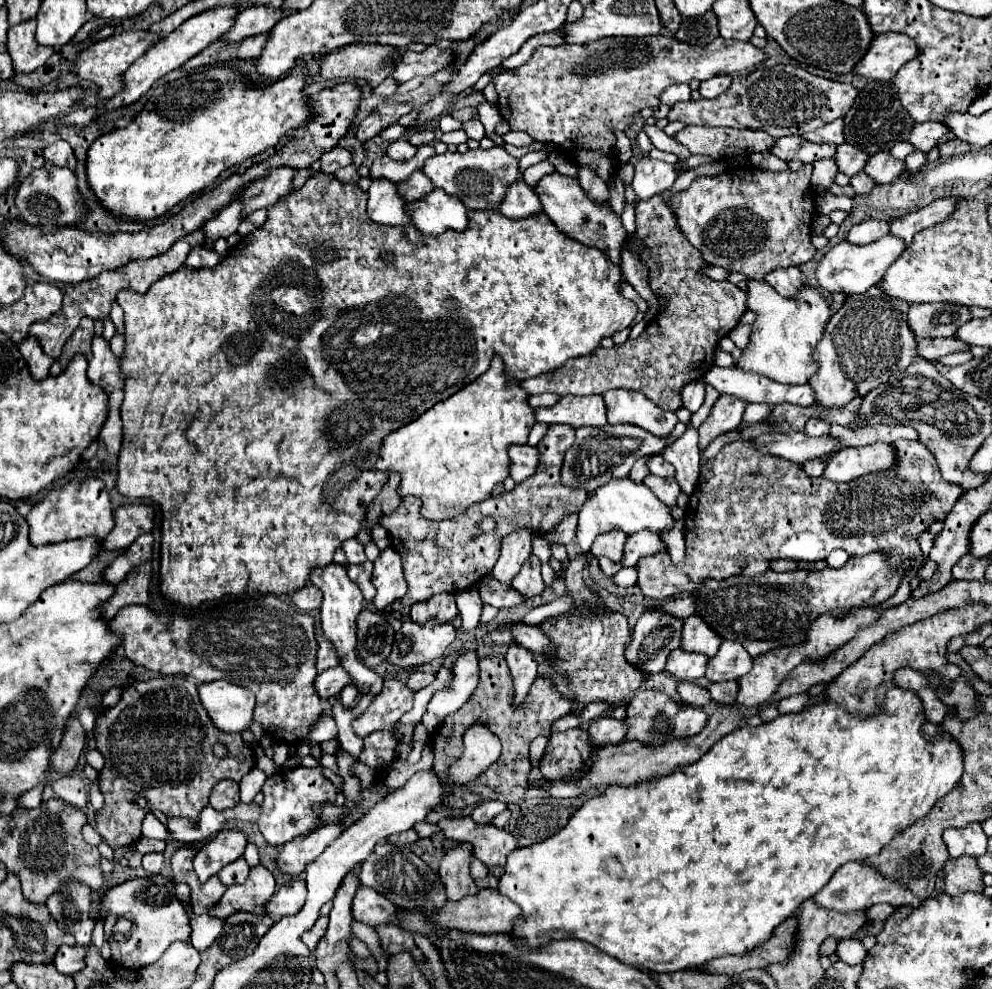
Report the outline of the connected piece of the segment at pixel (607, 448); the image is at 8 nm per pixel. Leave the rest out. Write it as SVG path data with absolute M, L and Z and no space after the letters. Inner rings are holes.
M616 423L604 427L580 427L576 429L576 441L568 449L562 465L562 483L568 487L580 487L584 491L592 491L596 485L608 483L614 477L628 477L634 461L644 455L662 453L666 449L666 437L656 437L650 431L630 425Z

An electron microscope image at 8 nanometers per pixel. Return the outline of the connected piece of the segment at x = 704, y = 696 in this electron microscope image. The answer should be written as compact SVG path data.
M678 683L678 693L680 693L684 703L694 705L694 707L706 707L712 699L708 689L704 689L696 683Z

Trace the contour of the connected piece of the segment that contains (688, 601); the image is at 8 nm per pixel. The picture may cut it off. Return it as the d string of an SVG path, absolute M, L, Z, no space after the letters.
M692 595L676 597L676 599L672 599L672 601L664 601L664 603L660 603L658 607L664 609L666 613L672 613L674 617L688 619L690 615L696 613L696 597L692 597Z

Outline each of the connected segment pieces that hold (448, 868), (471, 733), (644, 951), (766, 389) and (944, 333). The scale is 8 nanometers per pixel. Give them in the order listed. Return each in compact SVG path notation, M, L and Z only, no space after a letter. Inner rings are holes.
M462 843L450 849L442 859L438 875L446 889L448 901L460 901L466 895L478 893L478 887L468 869L470 857L472 857L472 847L468 847L468 843Z
M474 723L464 735L464 753L450 763L448 781L452 785L462 785L476 781L476 777L488 769L500 755L500 739L480 723Z
M892 689L888 691L882 705L884 711L868 719L850 715L834 703L820 703L800 713L778 715L772 723L764 723L760 727L744 725L732 735L720 739L716 747L712 747L706 755L702 755L696 763L688 767L678 767L670 775L658 779L652 777L632 787L612 785L602 795L586 801L560 833L548 837L544 843L514 849L508 855L504 875L500 877L496 889L502 895L514 899L522 909L522 915L514 919L514 927L510 931L512 939L516 939L516 947L542 947L544 941L548 941L550 937L548 933L562 933L564 937L590 941L590 945L598 947L600 951L612 955L614 959L630 967L646 969L652 973L674 973L700 967L722 955L744 955L756 949L758 945L764 945L772 931L786 917L790 917L792 911L800 907L800 903L820 891L840 865L848 861L868 861L876 857L896 833L926 817L932 805L940 797L944 797L962 777L964 761L962 749L956 741L952 741L946 733L936 735L932 743L922 739L920 727L926 721L926 715L924 705L914 691Z
M712 367L706 375L704 381L710 383L718 393L728 393L738 399L746 399L746 403L794 403L794 405L814 405L814 391L804 385L780 385L776 381L770 381L764 375L756 373L746 373L740 371L740 367Z
M956 303L910 305L908 325L916 337L952 337L958 327L970 321L970 309Z

